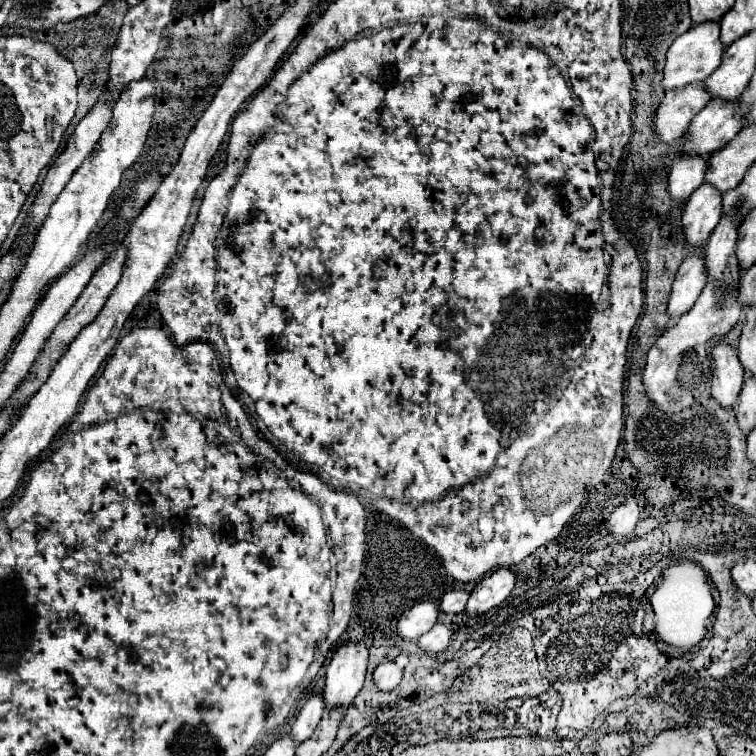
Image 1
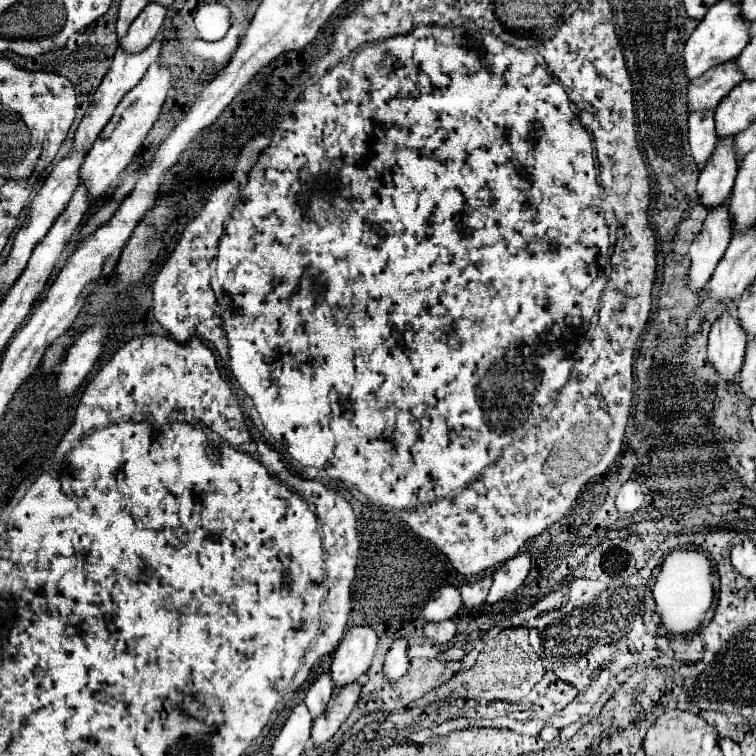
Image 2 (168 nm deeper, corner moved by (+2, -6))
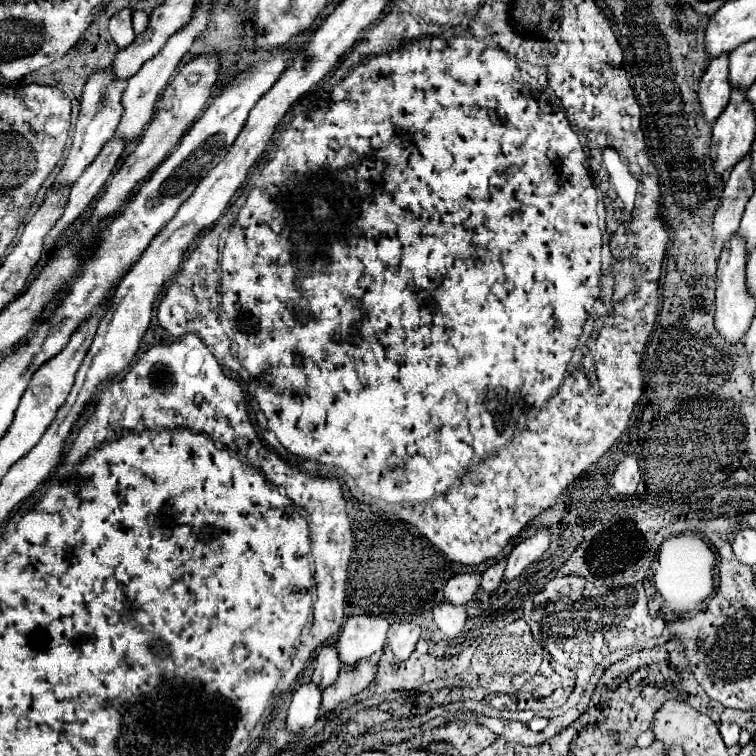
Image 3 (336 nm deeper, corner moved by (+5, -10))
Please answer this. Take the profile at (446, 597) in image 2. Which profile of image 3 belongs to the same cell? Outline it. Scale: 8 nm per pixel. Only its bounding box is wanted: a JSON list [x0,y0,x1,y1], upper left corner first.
[442,573,480,605]

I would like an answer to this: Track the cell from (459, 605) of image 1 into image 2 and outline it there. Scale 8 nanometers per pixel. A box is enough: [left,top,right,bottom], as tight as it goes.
[461,575,491,607]

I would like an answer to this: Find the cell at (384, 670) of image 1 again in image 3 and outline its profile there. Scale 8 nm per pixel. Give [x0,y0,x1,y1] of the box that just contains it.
[386,623,420,663]

